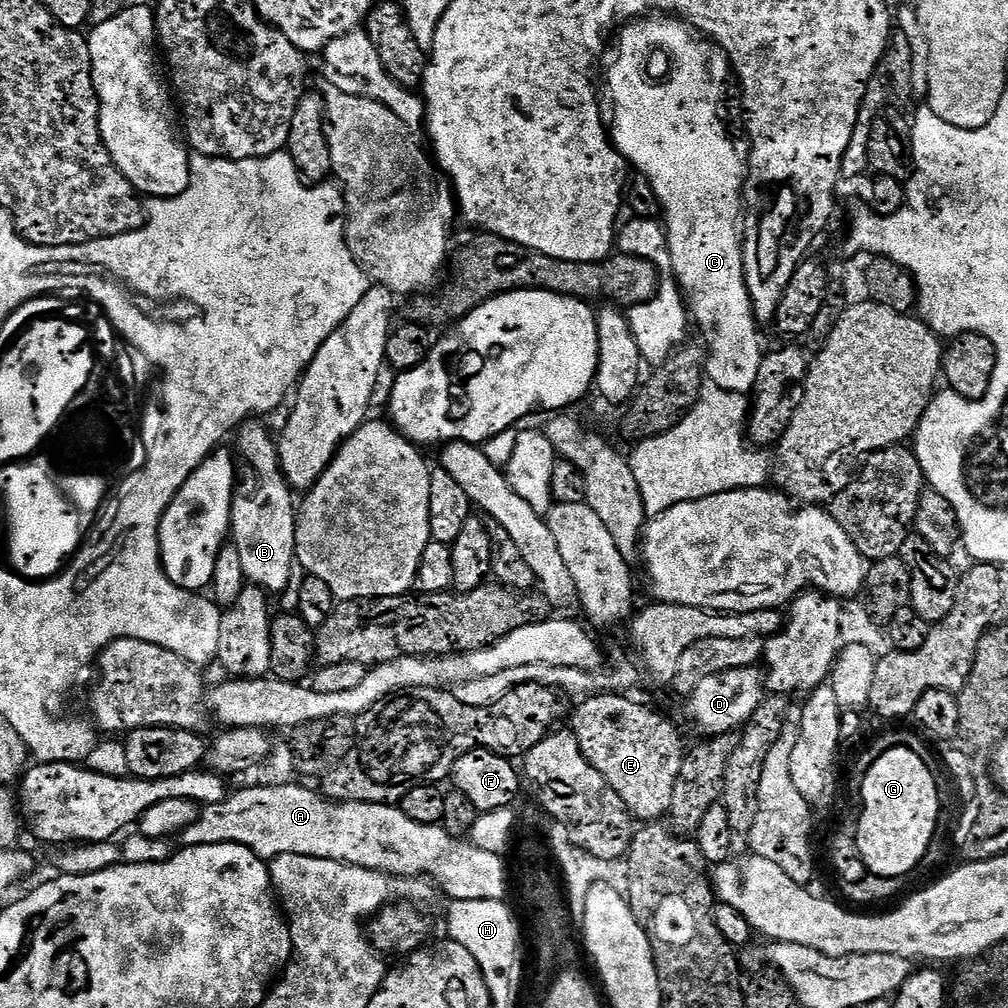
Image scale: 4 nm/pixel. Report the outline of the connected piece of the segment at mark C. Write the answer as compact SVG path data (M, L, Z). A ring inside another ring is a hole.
M641 18L625 23L621 28L624 29L620 32L620 53L617 54L616 61L613 62L612 69L608 72L608 92L612 95L612 120L610 116L612 145L624 155L624 159L639 175L648 179L656 195L656 200L660 203L664 231L668 233L668 253L672 263L671 275L675 276L677 285L686 301L688 314L695 331L697 328L704 335L702 344L706 349L704 370L707 379L711 383L722 386L722 390L751 393L756 386L762 351L760 352L760 336L756 333L758 321L752 312L752 299L748 293L748 283L744 277L744 241L742 239L742 216L740 220L740 196L742 200L746 192L746 160L742 152L740 156L735 142L728 137L727 126L720 121L720 84L716 81L716 75L719 74L720 67L725 67L726 57L711 40L701 38L679 18ZM656 51L665 52L669 62L672 63L672 69L668 72L668 80L662 81L661 84L651 84L648 81L648 59L651 58L652 52Z

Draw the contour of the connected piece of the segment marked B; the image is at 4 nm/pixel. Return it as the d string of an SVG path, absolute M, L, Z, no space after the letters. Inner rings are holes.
M245 422L239 425L238 431L235 433L234 440L236 439L235 451L238 453L240 451L239 459L242 461L242 467L238 472L238 479L236 481L236 492L232 496L232 526L230 529L230 540L231 543L236 545L238 554L242 558L242 570L244 571L245 581L251 582L257 588L263 588L265 593L273 594L272 592L284 592L288 588L288 583L292 580L292 568L294 569L294 561L296 559L296 514L298 511L297 505L292 504L292 496L294 496L293 489L288 487L288 483L284 478L280 470L280 455L276 449L277 441L272 440L268 437L268 432L263 428L263 423L260 422Z

